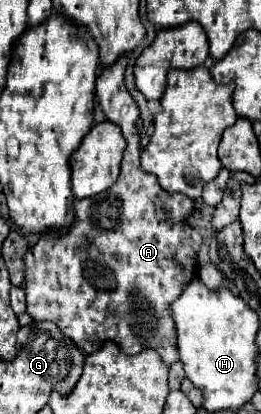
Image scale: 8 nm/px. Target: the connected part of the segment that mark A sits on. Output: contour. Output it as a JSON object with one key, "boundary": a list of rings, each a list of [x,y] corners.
{"boundary":[[[123,55],[119,61],[115,61],[115,65],[107,65],[107,69],[99,69],[97,73],[97,99],[103,107],[103,113],[107,115],[109,121],[113,121],[115,125],[121,127],[125,139],[127,139],[127,149],[125,149],[125,155],[123,155],[123,161],[121,161],[121,173],[119,173],[119,179],[117,183],[99,193],[99,195],[93,195],[93,197],[87,197],[87,199],[75,199],[75,221],[73,225],[65,231],[65,233],[59,233],[59,231],[47,231],[39,237],[37,245],[33,245],[27,253],[25,253],[25,293],[27,293],[27,313],[31,315],[33,321],[53,321],[59,325],[59,329],[71,337],[75,341],[75,345],[83,351],[83,353],[93,353],[95,349],[99,349],[103,345],[103,341],[111,339],[115,343],[119,343],[121,351],[123,353],[129,353],[129,355],[135,355],[139,353],[141,349],[149,347],[149,349],[155,349],[159,353],[159,357],[163,359],[165,365],[173,365],[177,361],[177,337],[175,337],[175,323],[169,315],[169,305],[181,295],[181,291],[187,287],[187,283],[197,275],[197,251],[199,251],[199,245],[201,245],[201,235],[193,233],[193,229],[187,225],[187,215],[193,211],[193,205],[195,201],[191,201],[189,197],[183,197],[183,195],[169,195],[167,191],[163,191],[157,183],[157,177],[143,171],[139,167],[139,135],[137,135],[137,129],[135,129],[135,121],[139,117],[139,109],[133,101],[133,97],[129,95],[129,91],[125,89],[125,83],[123,83],[123,73],[125,73],[125,67],[127,67],[127,55]]]}

